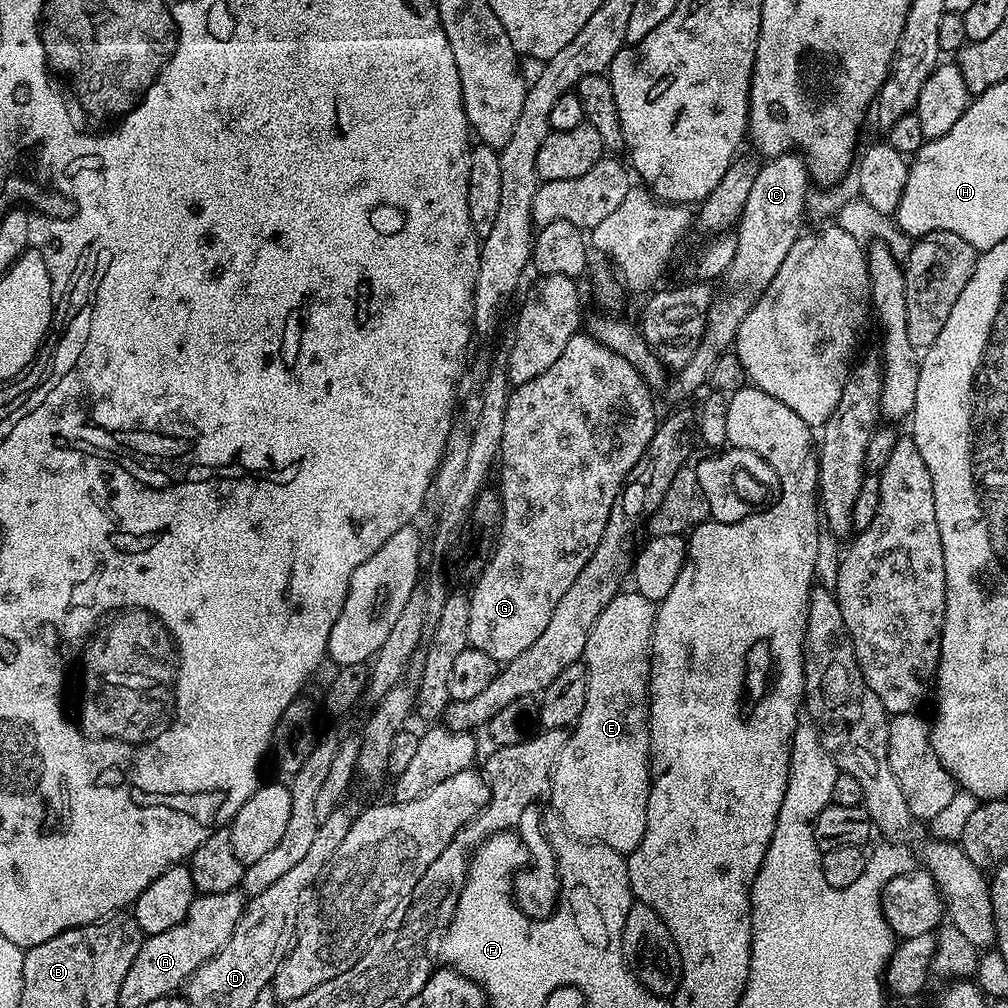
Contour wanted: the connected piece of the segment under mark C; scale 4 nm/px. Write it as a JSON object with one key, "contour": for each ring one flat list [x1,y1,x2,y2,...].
{"contour":[[785,154,765,159,761,163,758,174,754,178,754,186,750,186,750,195,746,198,746,206,740,215,740,222,734,229,736,237,736,249,734,258,730,262,727,272,722,277,724,283,724,293,717,295,713,299,712,307,708,309,708,321,704,327,704,333,700,339,698,350,692,353,692,358,686,362,686,366,675,373,673,380,666,389,666,397,672,406,680,406,685,403,687,396,692,396,700,387,708,384,711,371,714,370,715,363,721,355,727,353,736,343,738,326,742,326,742,318,756,305,756,300,770,286,774,274,778,274,782,262,786,259,786,254,790,254,790,246,799,240,802,229,805,227,804,203,810,189,810,173,808,165,804,162,804,157,799,154]]}

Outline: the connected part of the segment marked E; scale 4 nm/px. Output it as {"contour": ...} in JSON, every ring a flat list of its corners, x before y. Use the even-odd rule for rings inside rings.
{"contour":[[621,590,604,607,602,614,598,614,598,618,586,638,586,646,584,647,582,657,583,666,588,672,584,709,579,720,576,721,574,727,571,729,566,746,562,746,562,750,556,759,556,765,552,767,552,783,550,785,550,797,552,796,552,800,550,800,550,806,559,816,559,823,563,824,565,829,571,832,577,840,605,844,606,846,610,846,615,852,621,854,627,854,635,850,638,842,642,842,642,834,646,830,648,791,652,785,653,778,648,762,648,751,650,750,650,734,648,733,648,701,650,693,648,691,648,680,652,676,652,627,656,621,656,610,657,605,653,601,647,600,641,592]]}

